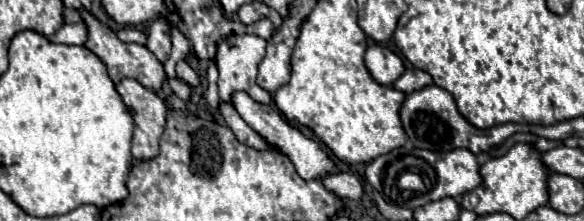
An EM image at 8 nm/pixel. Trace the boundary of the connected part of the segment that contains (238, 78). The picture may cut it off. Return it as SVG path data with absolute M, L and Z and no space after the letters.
M232 35L226 41L220 43L218 53L216 53L216 67L220 71L220 79L218 79L218 91L220 91L220 99L232 103L232 95L238 91L248 93L256 103L264 103L268 105L272 101L270 93L260 89L256 85L256 73L258 73L258 63L262 61L266 53L266 41L256 37L256 35Z

